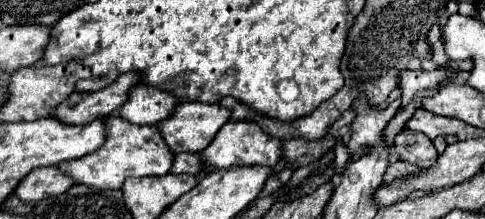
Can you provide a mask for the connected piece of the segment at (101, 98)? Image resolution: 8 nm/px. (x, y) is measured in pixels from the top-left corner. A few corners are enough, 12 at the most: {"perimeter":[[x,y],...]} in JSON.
{"perimeter":[[123,73],[113,85],[75,91],[55,109],[69,125],[117,113],[139,75]]}

